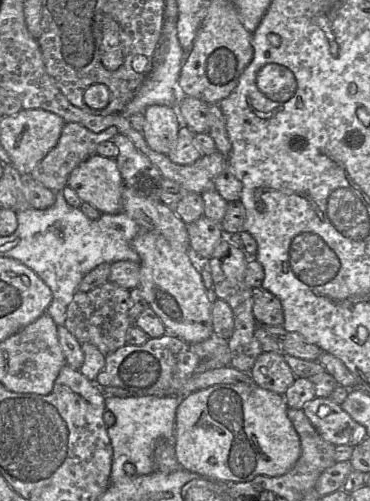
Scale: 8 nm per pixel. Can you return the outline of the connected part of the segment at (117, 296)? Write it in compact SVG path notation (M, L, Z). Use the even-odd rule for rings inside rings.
M106 282L90 291L75 293L67 306L64 326L79 343L92 344L106 356L126 345L127 331L134 325L129 317L132 305L129 290Z

